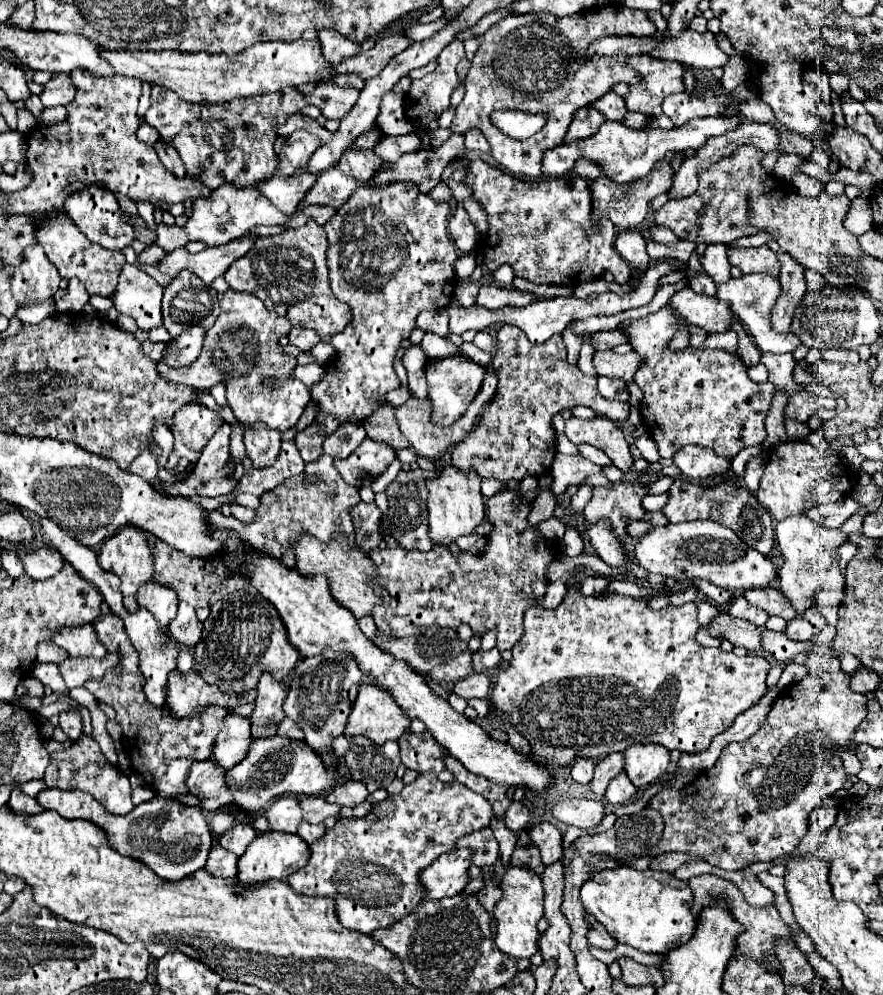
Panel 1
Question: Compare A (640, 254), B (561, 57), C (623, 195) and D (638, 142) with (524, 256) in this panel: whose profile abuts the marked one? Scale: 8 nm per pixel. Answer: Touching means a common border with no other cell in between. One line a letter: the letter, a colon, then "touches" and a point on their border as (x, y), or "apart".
A: touches (620, 255)
B: touches (520, 176)
C: touches (592, 209)
D: touches (556, 178)

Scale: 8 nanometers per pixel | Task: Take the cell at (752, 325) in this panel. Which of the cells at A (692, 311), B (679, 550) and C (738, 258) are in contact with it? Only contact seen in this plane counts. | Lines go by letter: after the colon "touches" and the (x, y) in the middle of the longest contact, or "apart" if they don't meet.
A: touches (727, 303)
B: apart
C: touches (763, 273)

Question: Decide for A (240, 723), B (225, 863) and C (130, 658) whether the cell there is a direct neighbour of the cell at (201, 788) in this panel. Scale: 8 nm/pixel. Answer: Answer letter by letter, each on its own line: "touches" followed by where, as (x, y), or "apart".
A: touches (219, 763)
B: apart
C: touches (190, 769)

